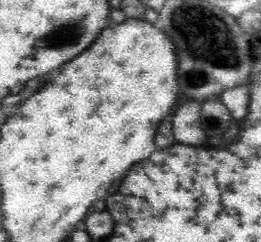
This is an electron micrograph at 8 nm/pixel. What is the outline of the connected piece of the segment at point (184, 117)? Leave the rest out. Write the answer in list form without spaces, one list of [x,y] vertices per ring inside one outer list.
[[[189,100],[182,104],[171,114],[172,131],[176,141],[181,144],[201,146],[205,142],[205,132],[199,124],[199,110],[202,109],[201,101]]]

